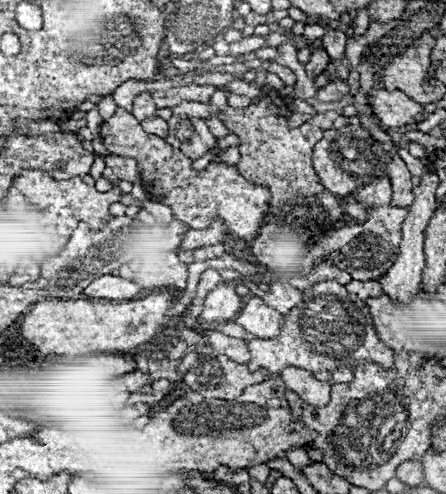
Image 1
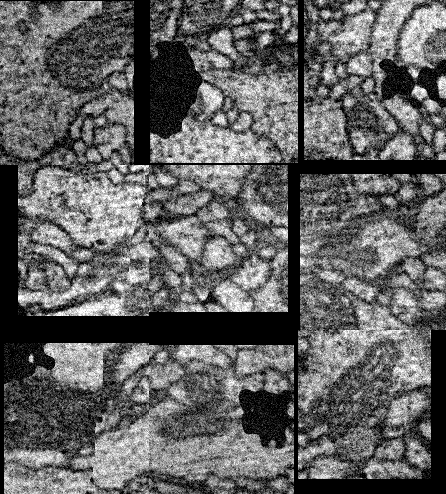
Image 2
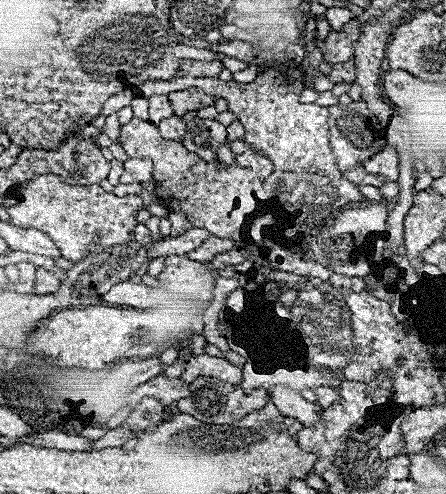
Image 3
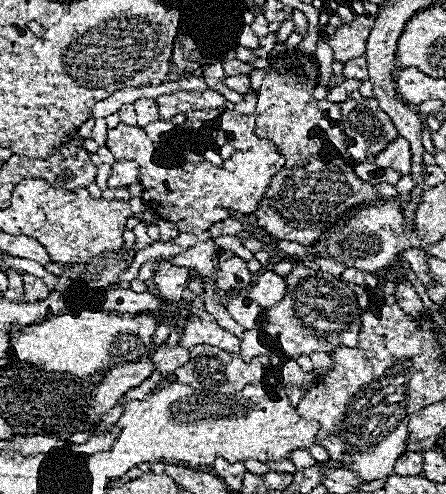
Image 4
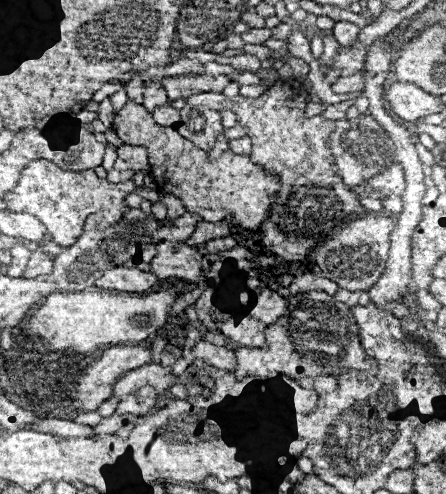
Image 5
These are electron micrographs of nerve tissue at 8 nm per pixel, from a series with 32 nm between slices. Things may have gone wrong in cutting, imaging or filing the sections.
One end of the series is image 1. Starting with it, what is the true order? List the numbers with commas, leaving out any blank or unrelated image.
1, 5, 3, 4, 2

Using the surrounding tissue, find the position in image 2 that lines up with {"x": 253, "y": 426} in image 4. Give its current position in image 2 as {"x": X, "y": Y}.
{"x": 245, "y": 442}

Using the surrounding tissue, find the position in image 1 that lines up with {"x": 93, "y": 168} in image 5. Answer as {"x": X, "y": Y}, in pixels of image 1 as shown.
{"x": 81, "y": 177}

